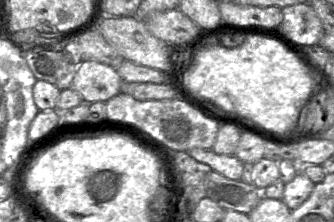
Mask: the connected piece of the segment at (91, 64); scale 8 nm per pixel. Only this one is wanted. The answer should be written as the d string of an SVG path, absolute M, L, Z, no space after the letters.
M82 60L72 81L71 88L78 92L86 103L106 102L122 91L123 80L116 68L94 60Z

